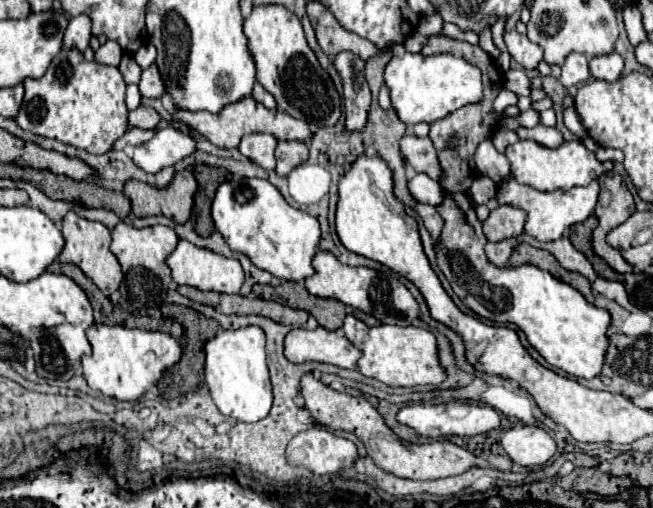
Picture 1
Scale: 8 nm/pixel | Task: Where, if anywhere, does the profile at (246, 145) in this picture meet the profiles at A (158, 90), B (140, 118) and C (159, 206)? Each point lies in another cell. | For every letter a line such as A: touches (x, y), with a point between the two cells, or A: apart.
A: apart
B: apart
C: apart

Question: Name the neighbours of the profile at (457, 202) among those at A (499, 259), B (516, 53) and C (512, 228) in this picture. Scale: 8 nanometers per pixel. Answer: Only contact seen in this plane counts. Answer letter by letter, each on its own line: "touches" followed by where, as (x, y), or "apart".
A: touches (490, 260)
B: apart
C: touches (484, 232)

